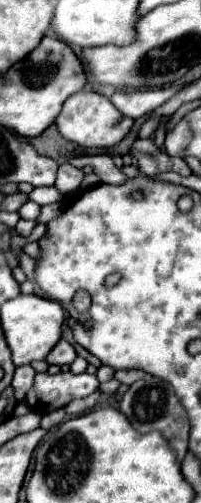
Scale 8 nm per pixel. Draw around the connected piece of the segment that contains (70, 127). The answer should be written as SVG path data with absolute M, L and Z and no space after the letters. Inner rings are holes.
M87 87L83 91L71 95L63 103L63 109L61 109L59 117L55 119L55 125L57 125L59 133L67 141L71 141L71 143L75 143L79 147L85 147L85 149L109 149L109 147L117 145L119 141L123 141L129 135L129 131L133 127L133 119L123 117L123 113L119 113L107 97L95 93L93 89Z

